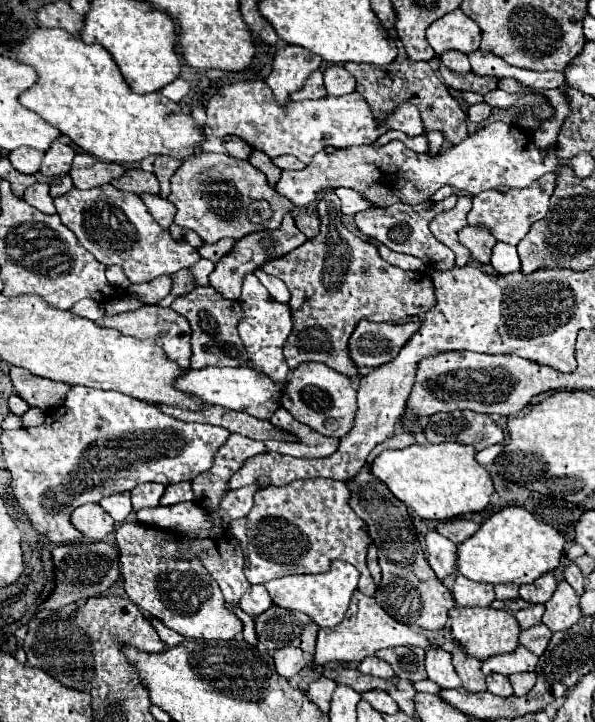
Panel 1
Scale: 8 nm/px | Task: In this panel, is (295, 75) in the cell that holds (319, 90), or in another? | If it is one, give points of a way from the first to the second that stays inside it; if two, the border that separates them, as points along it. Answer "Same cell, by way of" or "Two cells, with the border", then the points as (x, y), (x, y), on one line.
Two cells, with the border (290, 99), (290, 93), (294, 93), (294, 91), (300, 90), (303, 87), (303, 84), (306, 82), (308, 75), (311, 75), (315, 70), (319, 69)

